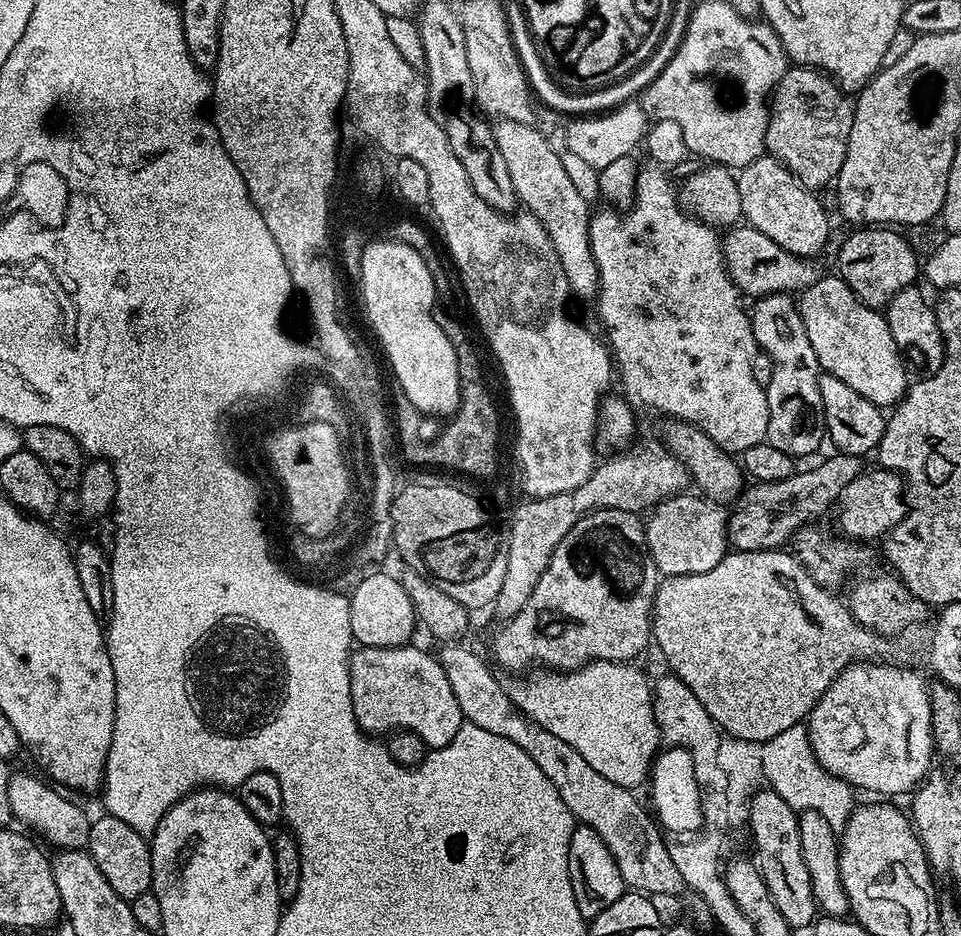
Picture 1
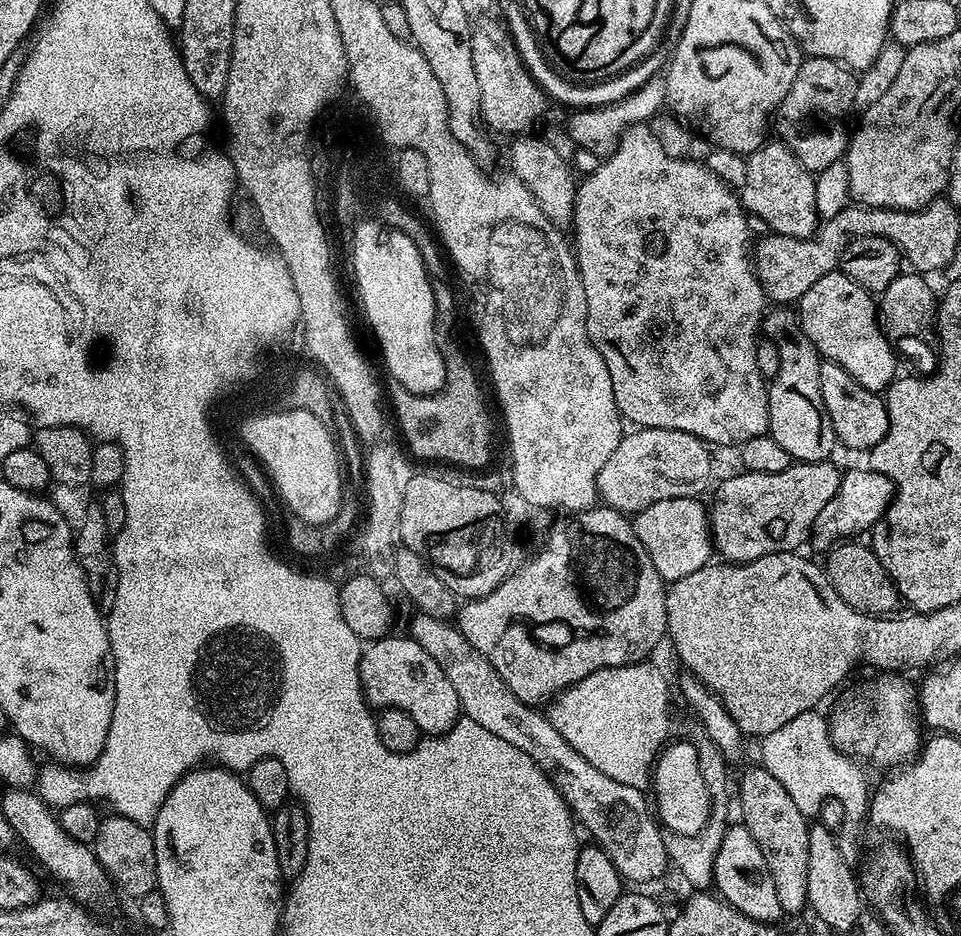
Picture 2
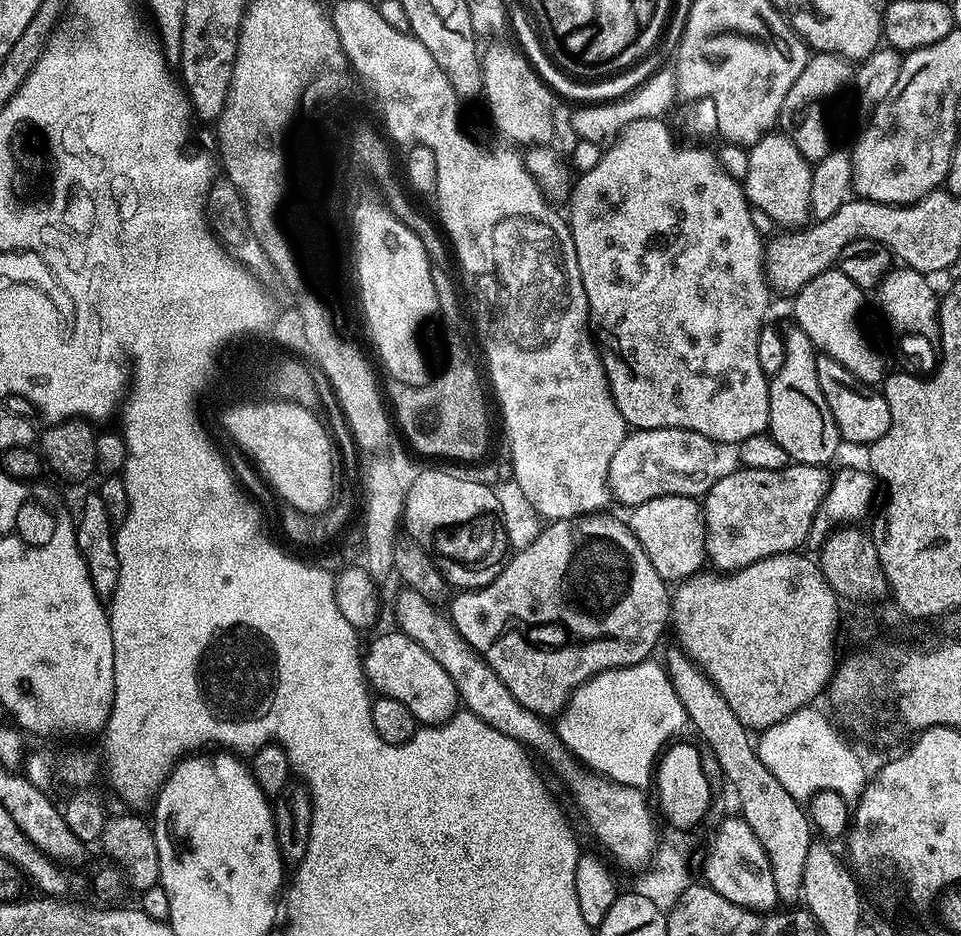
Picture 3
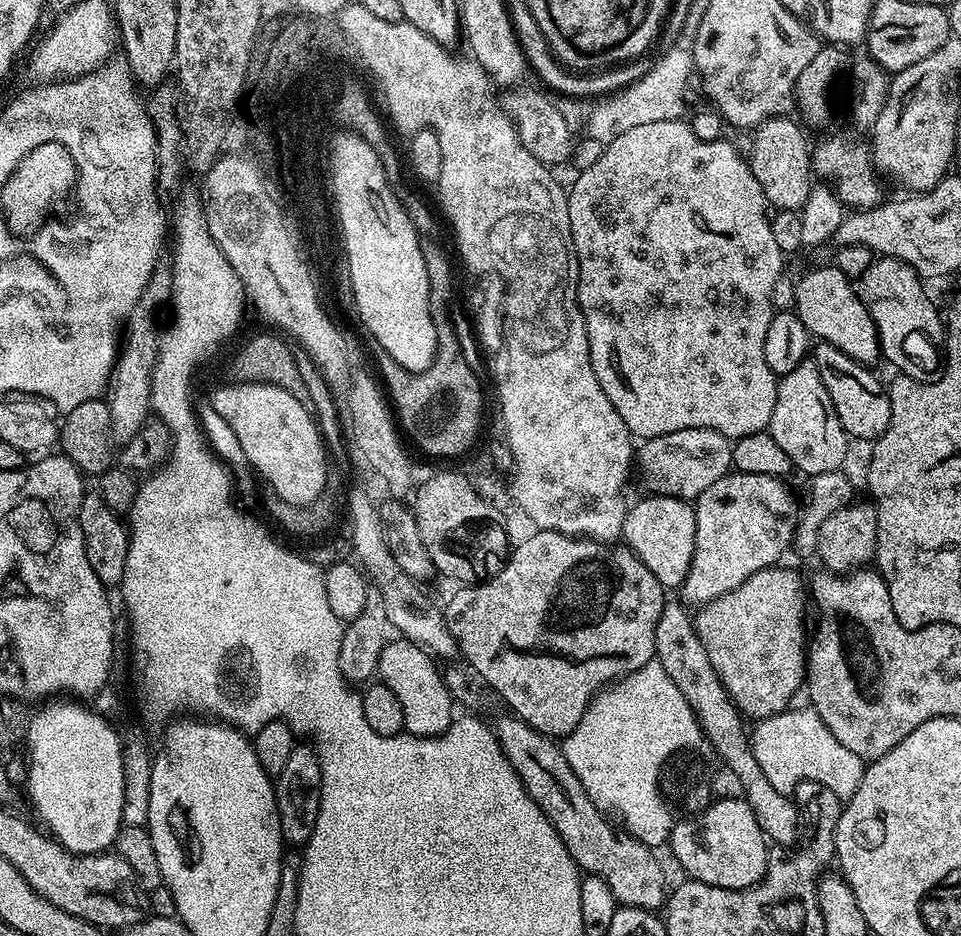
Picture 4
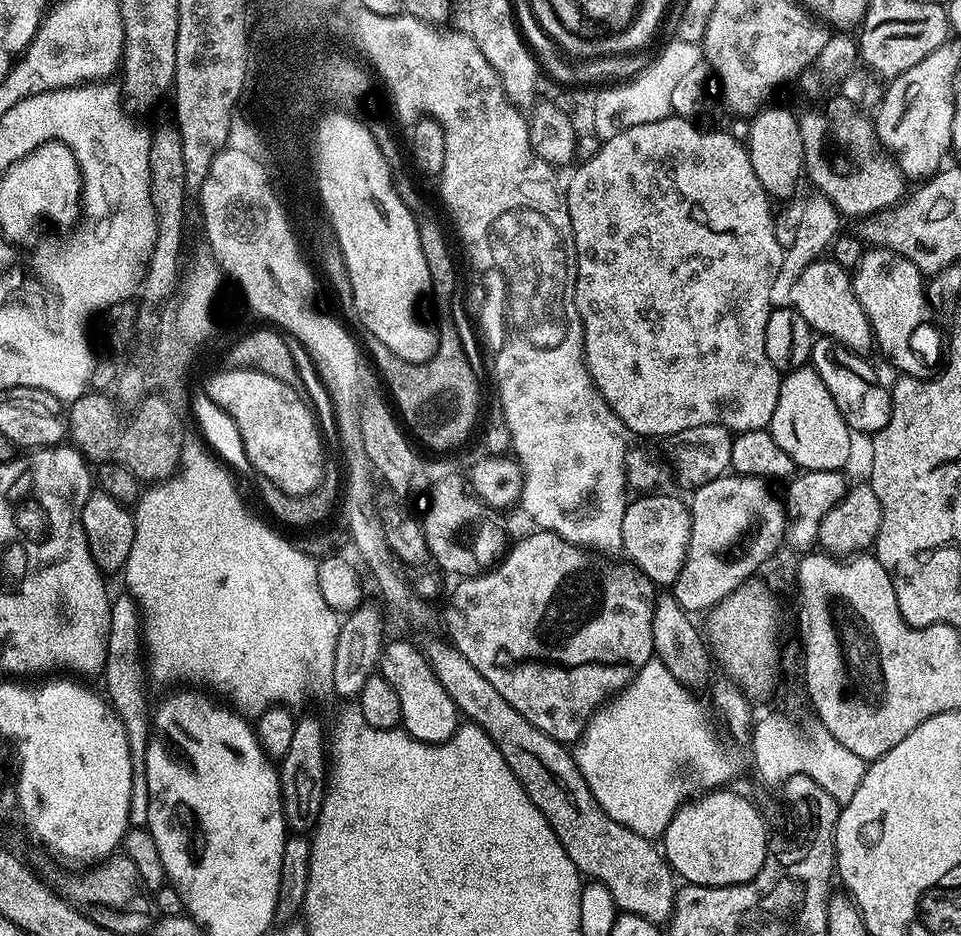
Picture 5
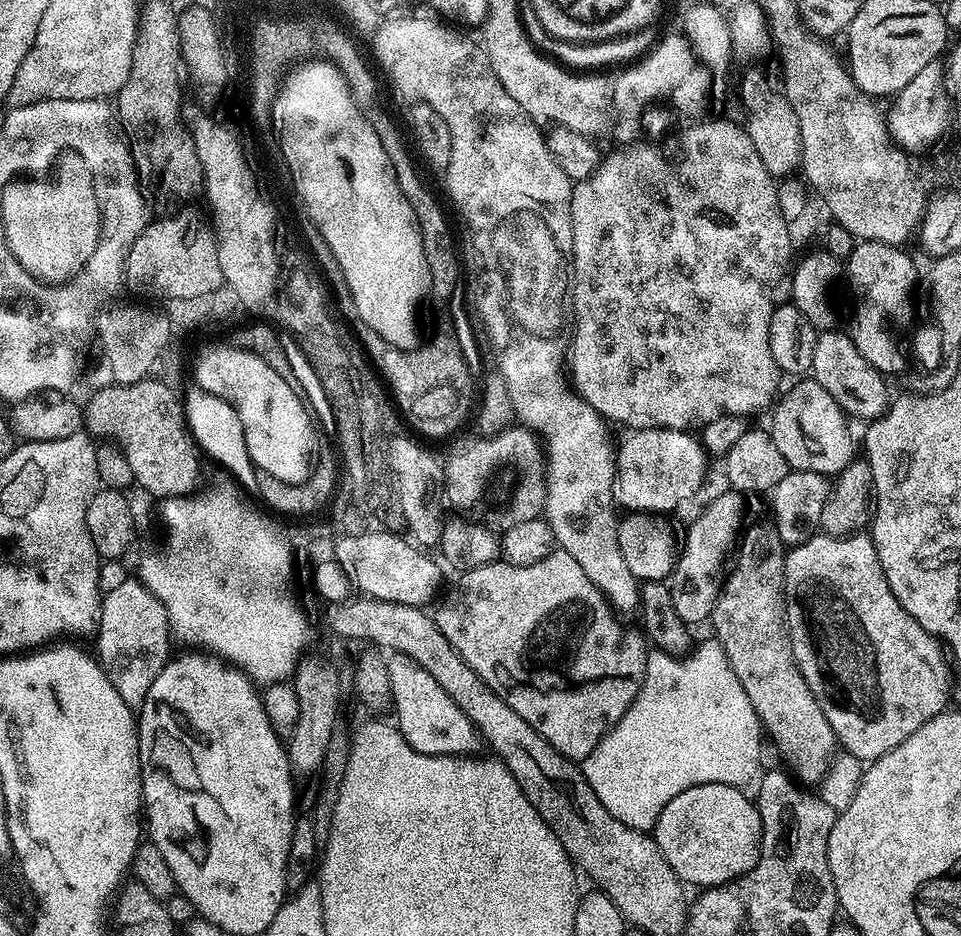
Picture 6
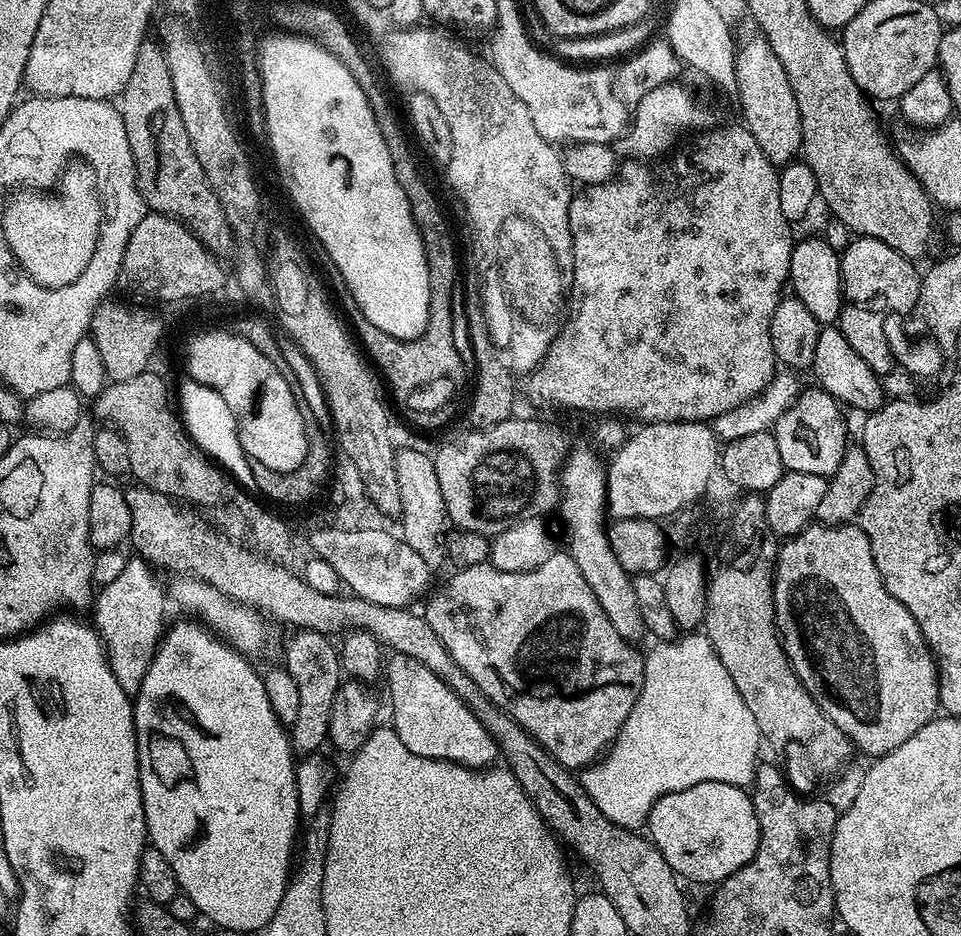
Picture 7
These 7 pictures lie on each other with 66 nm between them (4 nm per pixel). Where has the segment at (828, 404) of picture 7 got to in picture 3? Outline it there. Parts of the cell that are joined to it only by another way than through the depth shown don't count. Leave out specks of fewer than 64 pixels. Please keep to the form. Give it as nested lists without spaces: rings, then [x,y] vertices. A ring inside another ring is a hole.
[[[794,326],[790,330],[786,338],[786,362],[782,362],[782,370],[778,370],[778,374],[768,382],[768,432],[776,439],[778,446],[786,450],[789,461],[828,466],[836,451],[842,448],[842,441],[834,414],[830,414],[830,406],[826,406],[826,398],[822,395],[822,386],[818,386],[818,350],[802,329]]]

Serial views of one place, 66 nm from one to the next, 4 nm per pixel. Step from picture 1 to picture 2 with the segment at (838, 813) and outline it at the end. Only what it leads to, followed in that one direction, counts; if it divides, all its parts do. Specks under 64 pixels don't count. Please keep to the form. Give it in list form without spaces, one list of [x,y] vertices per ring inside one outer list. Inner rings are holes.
[[[812,709],[806,714],[800,714],[791,722],[786,722],[779,730],[761,739],[762,760],[761,765],[767,769],[778,782],[785,787],[786,792],[793,799],[795,806],[801,810],[804,816],[813,817],[823,809],[827,800],[838,800],[843,804],[843,822],[836,832],[836,845],[839,853],[846,862],[855,865],[858,861],[858,842],[862,830],[861,823],[865,823],[868,805],[870,803],[870,787],[866,784],[866,778],[861,770],[863,768],[853,757],[848,757],[844,752],[838,751],[829,734],[827,719],[820,712]]]

